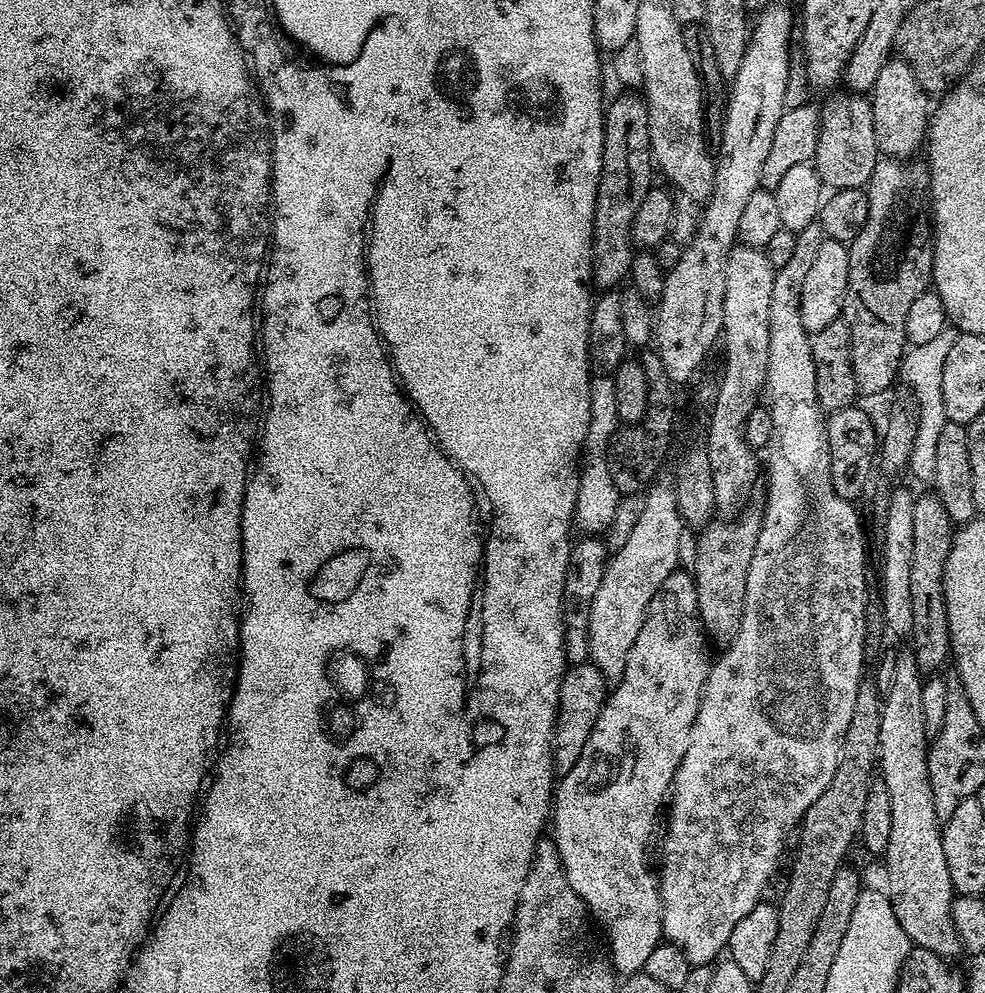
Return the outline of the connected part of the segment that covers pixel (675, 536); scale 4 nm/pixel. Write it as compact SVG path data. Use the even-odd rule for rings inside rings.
M663 478L657 479L643 497L638 522L634 522L626 546L611 553L606 574L602 574L602 586L598 586L594 603L590 605L588 660L604 676L605 685L620 683L630 646L634 646L638 630L642 630L654 594L658 594L662 582L677 571L683 532L686 532L686 525L676 509L676 489L669 481L667 484Z

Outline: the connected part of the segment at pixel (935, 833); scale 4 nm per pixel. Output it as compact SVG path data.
M896 652L894 678L890 690L883 693L878 730L878 776L890 794L890 842L882 857L888 875L886 895L892 903L898 926L906 930L913 945L945 958L961 955L958 930L954 930L952 902L954 893L946 854L942 854L942 821L934 814L934 790L930 790L928 746L930 734L922 718L924 680L916 653Z

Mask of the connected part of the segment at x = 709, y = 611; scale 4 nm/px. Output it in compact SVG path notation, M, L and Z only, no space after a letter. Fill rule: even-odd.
M741 511L737 520L713 519L699 533L696 540L696 593L698 614L704 635L719 646L727 646L738 638L738 626L742 626L742 610L746 598L746 574L750 570L750 558L754 558L754 546L760 533L761 513Z

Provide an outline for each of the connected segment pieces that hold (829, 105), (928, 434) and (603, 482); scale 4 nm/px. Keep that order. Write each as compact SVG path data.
M860 94L836 96L820 108L820 133L814 157L821 185L832 190L860 190L865 187L878 159L874 138L872 101Z
M945 326L940 334L930 342L911 345L900 359L898 380L912 391L916 399L914 415L916 417L916 433L914 434L914 450L910 450L907 471L913 472L926 486L932 484L935 469L936 443L942 426L946 423L942 410L942 366L946 366L946 358L950 354L950 346L954 346L957 329Z
M593 375L590 386L590 430L586 434L586 442L580 465L580 485L578 486L578 502L576 503L577 529L584 534L604 534L612 525L614 514L620 505L622 494L614 486L614 478L610 478L608 465L608 444L618 431L618 394L616 382L611 375Z

